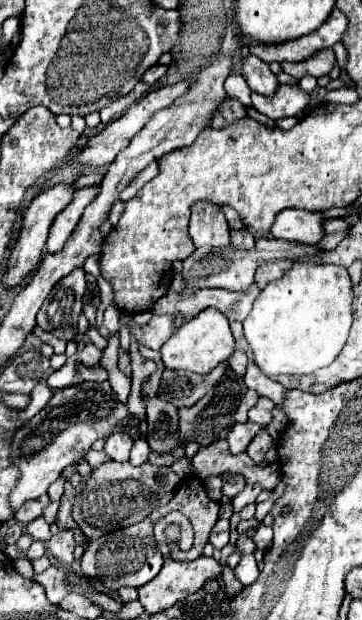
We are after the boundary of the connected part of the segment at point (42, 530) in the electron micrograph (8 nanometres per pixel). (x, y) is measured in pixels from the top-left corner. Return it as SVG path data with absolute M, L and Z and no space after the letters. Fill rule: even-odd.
M39 516L35 518L33 522L29 522L25 526L25 532L33 538L33 540L41 540L41 542L47 542L51 538L51 532L49 532L49 524Z

